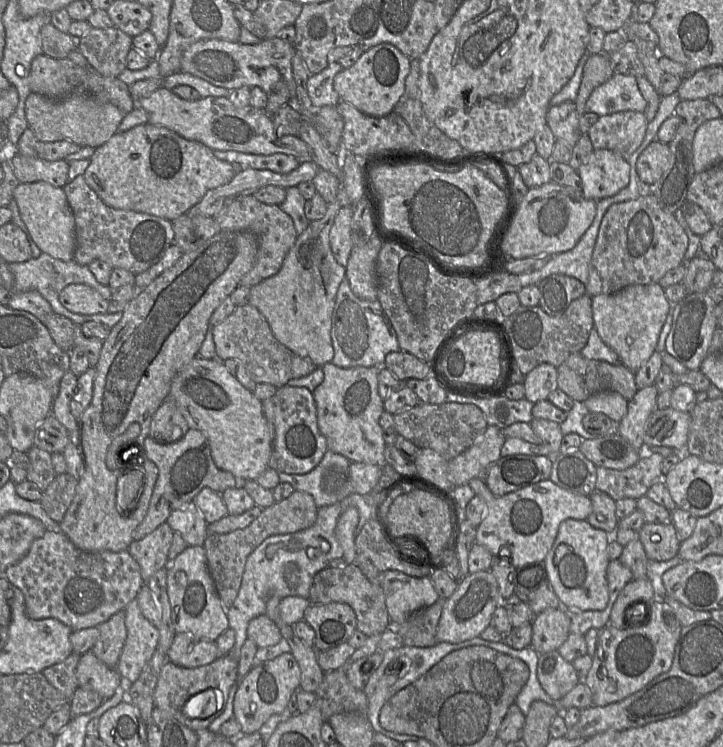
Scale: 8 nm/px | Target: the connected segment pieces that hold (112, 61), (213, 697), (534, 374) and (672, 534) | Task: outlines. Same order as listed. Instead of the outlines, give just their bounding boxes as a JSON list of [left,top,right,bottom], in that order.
[[78,27,133,77],[153,654,238,731],[525,363,558,403],[638,522,681,561]]

